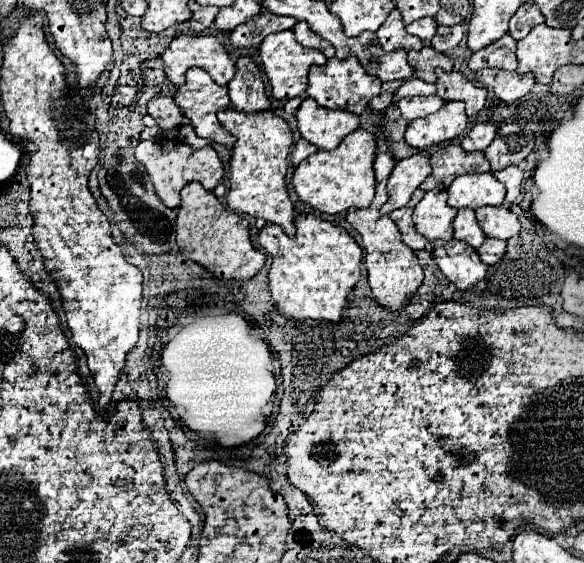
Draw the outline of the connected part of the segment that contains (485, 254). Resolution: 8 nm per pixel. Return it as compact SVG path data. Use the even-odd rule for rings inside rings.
M485 239L483 245L477 249L477 255L479 255L479 259L485 265L493 265L493 263L497 263L505 255L505 241Z

